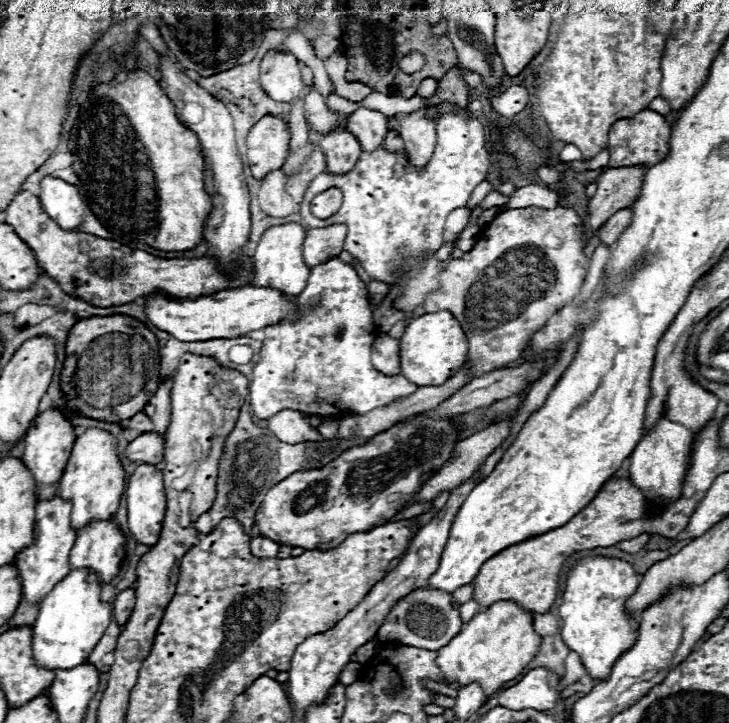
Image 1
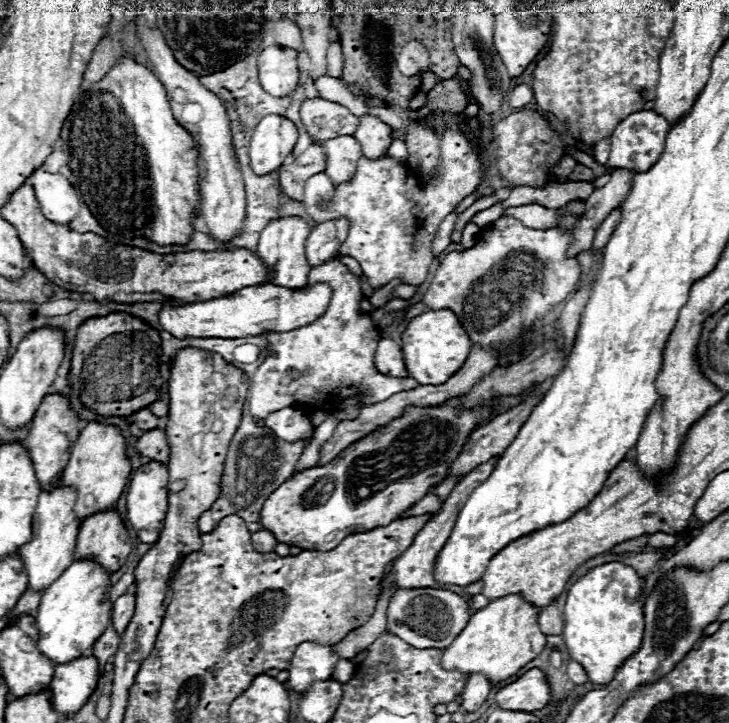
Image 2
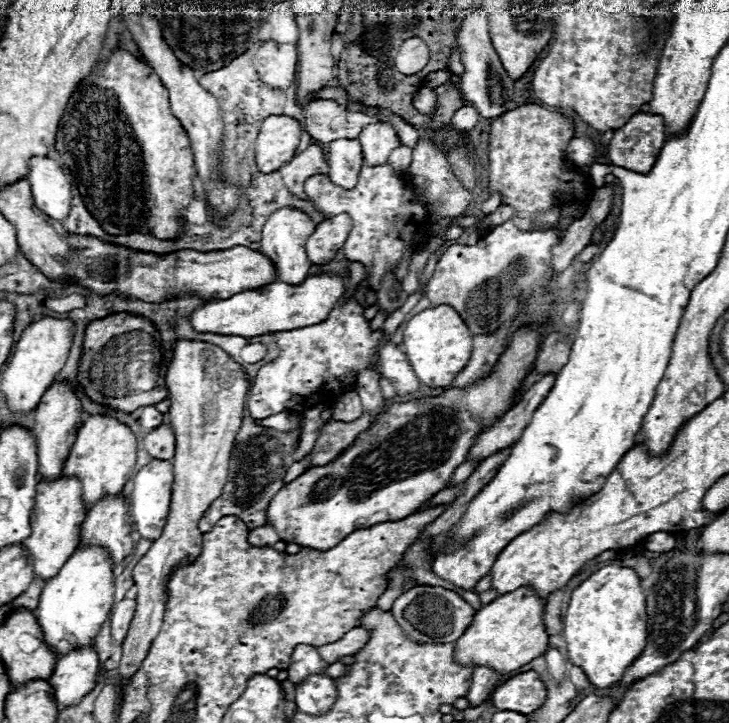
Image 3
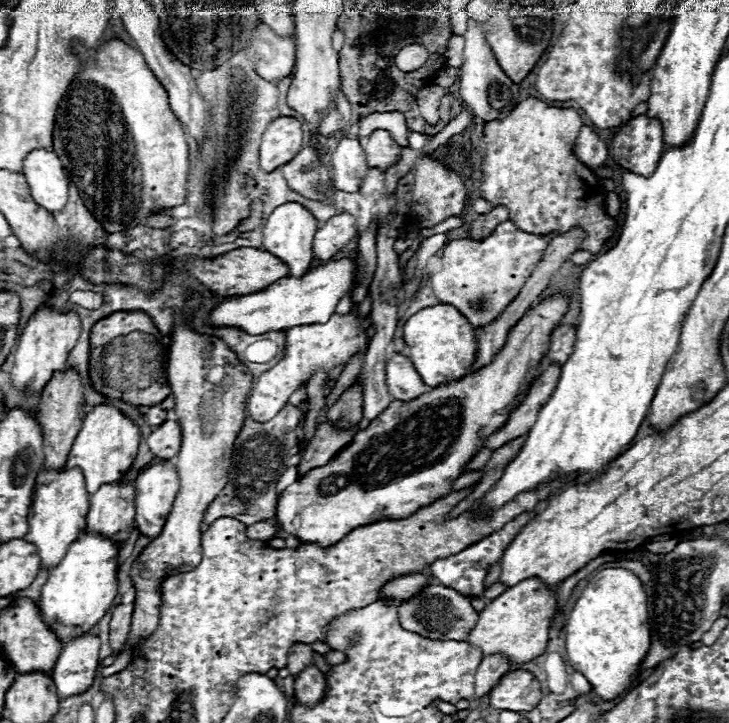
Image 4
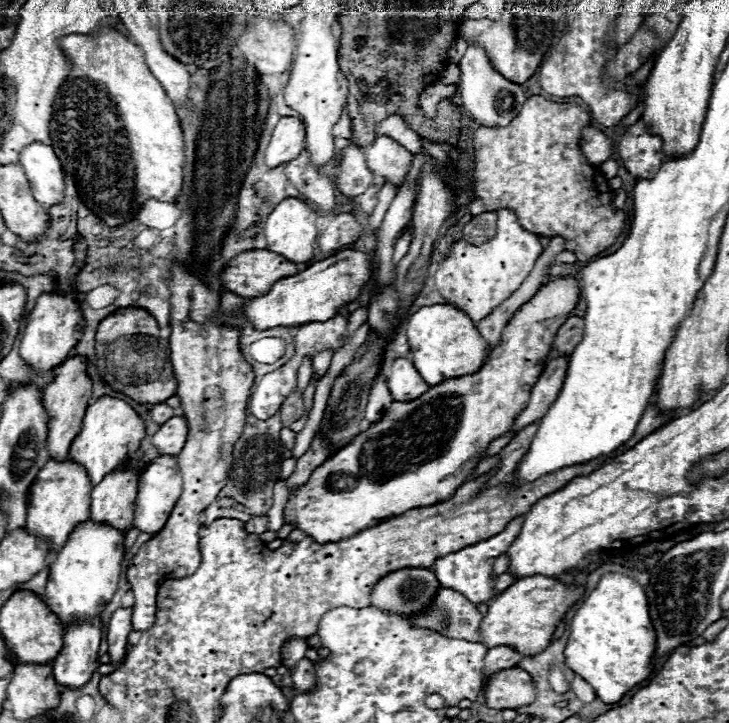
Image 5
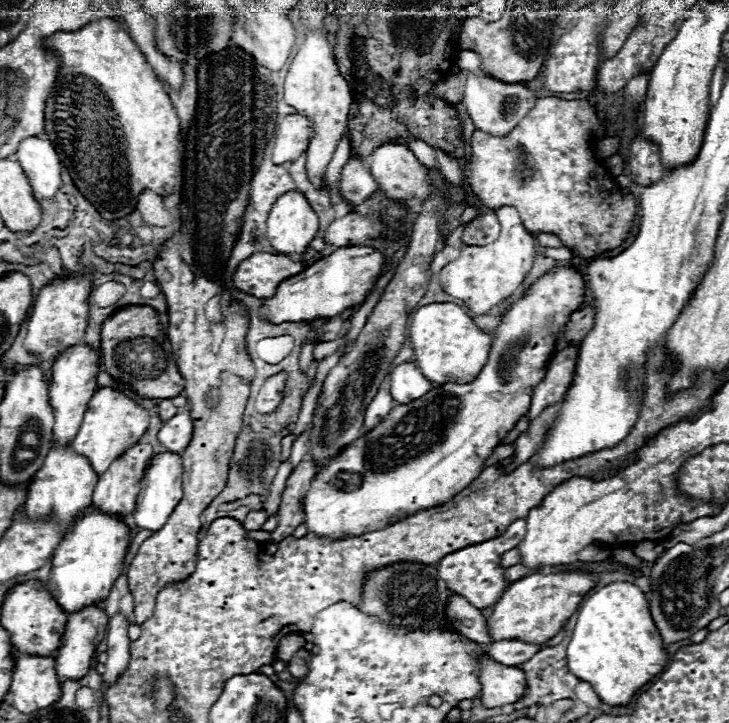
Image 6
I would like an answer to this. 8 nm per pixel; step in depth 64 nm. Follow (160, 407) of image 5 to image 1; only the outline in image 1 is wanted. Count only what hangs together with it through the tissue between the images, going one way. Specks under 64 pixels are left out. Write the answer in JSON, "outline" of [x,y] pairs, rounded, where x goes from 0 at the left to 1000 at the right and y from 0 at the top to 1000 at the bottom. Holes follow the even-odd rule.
{"outline":[[[189,570],[184,573],[178,581],[167,581],[165,584],[170,592],[184,592],[184,595],[192,595],[192,598],[206,598],[211,592],[209,581],[198,573],[198,570]]]}

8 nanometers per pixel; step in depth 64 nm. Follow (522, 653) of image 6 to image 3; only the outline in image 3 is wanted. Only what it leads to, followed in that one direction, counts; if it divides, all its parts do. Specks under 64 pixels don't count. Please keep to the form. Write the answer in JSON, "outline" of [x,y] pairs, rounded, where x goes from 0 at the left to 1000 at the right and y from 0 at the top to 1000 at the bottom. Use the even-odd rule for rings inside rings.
{"outline":[[[656,921],[647,932],[647,949],[645,949],[645,960],[639,963],[645,976],[658,976],[669,963],[672,957],[680,952],[683,941],[686,941],[686,929],[680,929],[678,924],[669,924],[669,921]]]}

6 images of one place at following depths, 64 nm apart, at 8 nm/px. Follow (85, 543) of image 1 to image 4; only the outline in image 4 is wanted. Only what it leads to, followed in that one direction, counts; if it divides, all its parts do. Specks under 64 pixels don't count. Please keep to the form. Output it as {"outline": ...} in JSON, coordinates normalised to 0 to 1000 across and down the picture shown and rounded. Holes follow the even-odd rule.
{"outline":[[[162,664],[140,669],[123,686],[121,733],[143,739],[154,747],[176,747],[184,730],[184,667]]]}

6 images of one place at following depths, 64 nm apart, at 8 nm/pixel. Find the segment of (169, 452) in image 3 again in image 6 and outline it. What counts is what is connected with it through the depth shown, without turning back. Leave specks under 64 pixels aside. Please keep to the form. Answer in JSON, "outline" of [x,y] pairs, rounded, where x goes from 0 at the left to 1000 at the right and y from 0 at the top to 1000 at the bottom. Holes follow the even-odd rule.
{"outline":[[[250,567],[225,584],[222,595],[217,598],[217,609],[222,611],[222,617],[228,617],[230,625],[247,625],[255,620],[255,614],[261,614],[263,598],[266,589],[261,567]]]}

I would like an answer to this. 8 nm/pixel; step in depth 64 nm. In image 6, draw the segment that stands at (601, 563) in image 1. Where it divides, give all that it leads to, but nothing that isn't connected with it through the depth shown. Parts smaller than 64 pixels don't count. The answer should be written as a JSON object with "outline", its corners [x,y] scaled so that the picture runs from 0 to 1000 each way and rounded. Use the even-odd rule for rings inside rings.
{"outline":[[[842,805],[798,833],[776,910],[779,927],[807,943],[829,974],[856,976],[886,943],[914,924],[919,905],[892,852],[883,819],[870,808]]]}

